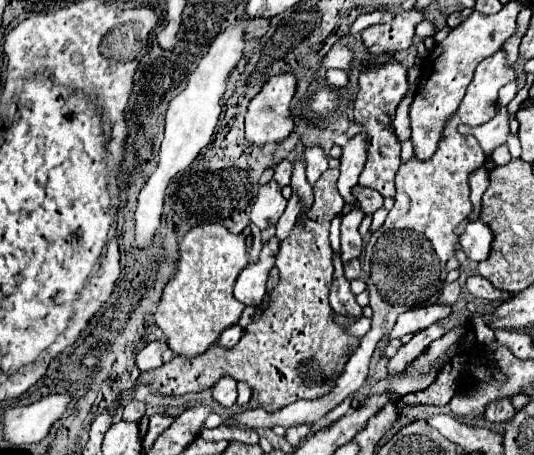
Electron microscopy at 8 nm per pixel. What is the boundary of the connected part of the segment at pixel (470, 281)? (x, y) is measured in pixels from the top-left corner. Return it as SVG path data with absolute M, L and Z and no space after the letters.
M471 276L471 278L467 278L467 288L469 288L469 292L475 298L481 298L481 300L487 300L487 302L505 302L505 300L513 298L511 292L503 292L503 290L495 288L483 276Z

